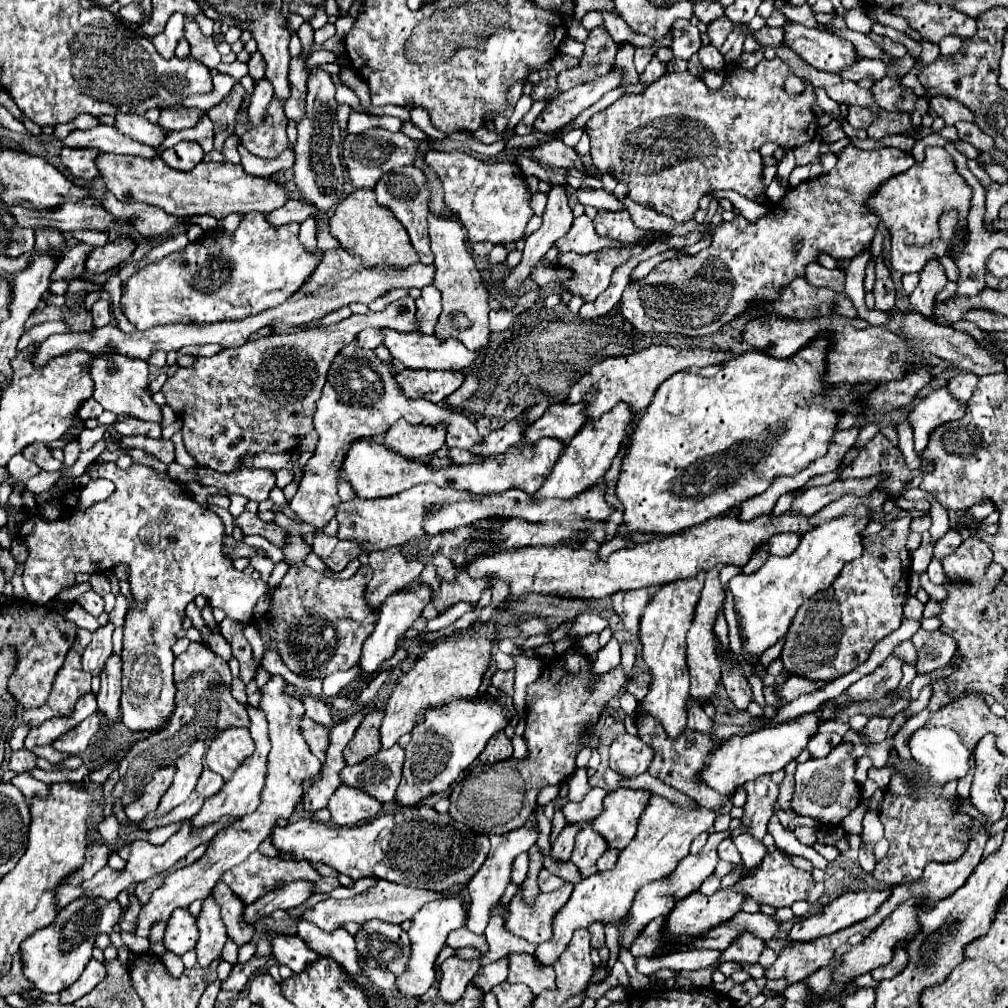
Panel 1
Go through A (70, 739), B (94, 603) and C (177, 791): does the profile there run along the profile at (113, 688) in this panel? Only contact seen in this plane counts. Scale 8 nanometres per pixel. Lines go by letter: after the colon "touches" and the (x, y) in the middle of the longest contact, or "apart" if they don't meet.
A: touches (104, 714)
B: apart
C: apart

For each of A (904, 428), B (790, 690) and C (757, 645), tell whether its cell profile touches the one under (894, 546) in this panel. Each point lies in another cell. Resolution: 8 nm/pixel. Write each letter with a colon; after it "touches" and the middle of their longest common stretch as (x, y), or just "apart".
A: apart
B: touches (809, 677)
C: touches (827, 589)

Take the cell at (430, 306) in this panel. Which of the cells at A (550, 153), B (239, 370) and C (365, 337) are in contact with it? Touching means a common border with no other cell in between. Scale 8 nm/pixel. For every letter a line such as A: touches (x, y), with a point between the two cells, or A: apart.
A: apart
B: touches (415, 315)
C: apart

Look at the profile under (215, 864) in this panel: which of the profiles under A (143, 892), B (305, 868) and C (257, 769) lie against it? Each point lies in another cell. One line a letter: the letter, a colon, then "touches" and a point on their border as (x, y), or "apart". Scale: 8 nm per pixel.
A: touches (155, 889)
B: touches (238, 863)
C: touches (266, 767)

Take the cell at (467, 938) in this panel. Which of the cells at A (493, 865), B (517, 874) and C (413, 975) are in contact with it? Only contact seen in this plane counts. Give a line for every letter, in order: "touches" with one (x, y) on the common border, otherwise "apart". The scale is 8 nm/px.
A: touches (472, 931)
B: apart
C: touches (452, 930)

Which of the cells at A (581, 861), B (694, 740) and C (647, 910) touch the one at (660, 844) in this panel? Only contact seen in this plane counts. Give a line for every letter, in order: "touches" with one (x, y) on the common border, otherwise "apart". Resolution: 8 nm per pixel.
A: touches (589, 875)
B: touches (708, 808)
C: touches (655, 881)

